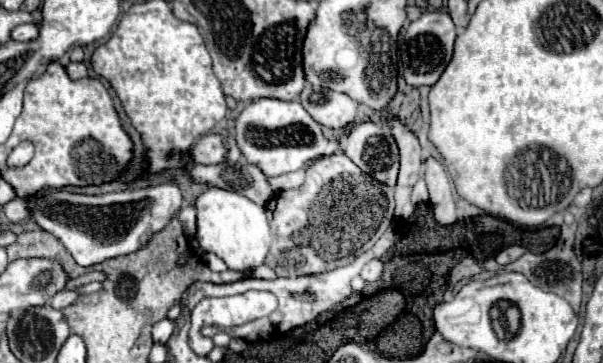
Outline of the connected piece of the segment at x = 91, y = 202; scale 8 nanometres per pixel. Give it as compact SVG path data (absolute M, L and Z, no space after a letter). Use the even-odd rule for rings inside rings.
M172 181L98 197L52 189L32 199L38 225L58 237L80 265L94 265L98 261L140 249L154 233L158 233L158 229L168 225L180 205L182 193Z

